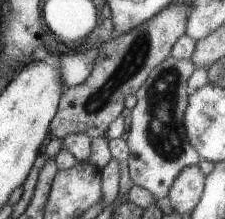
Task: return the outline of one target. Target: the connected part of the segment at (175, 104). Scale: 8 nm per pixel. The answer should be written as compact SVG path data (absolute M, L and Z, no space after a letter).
M169 55L152 68L144 83L133 93L136 103L130 108L128 137L125 140L129 149L128 173L130 181L146 189L155 200L167 196L168 188L180 169L200 160L186 137L182 121L188 101L186 81L194 68L190 59L174 59Z

